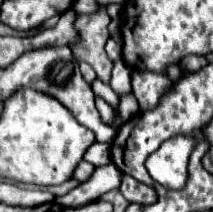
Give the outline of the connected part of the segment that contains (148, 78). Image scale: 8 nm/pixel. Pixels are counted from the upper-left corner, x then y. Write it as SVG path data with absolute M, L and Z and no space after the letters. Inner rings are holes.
M134 71L132 73L132 91L140 103L140 109L152 109L164 95L170 79L166 73L154 71Z

